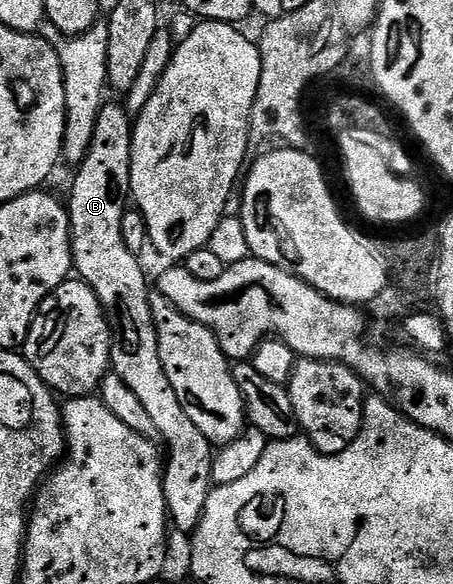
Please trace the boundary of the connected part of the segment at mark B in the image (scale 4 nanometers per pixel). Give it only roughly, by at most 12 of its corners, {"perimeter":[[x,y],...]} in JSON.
{"perimeter":[[103,104],[70,189],[73,272],[112,372],[166,440],[171,526],[193,534],[215,450],[164,375],[139,254],[124,247],[134,127]]}

